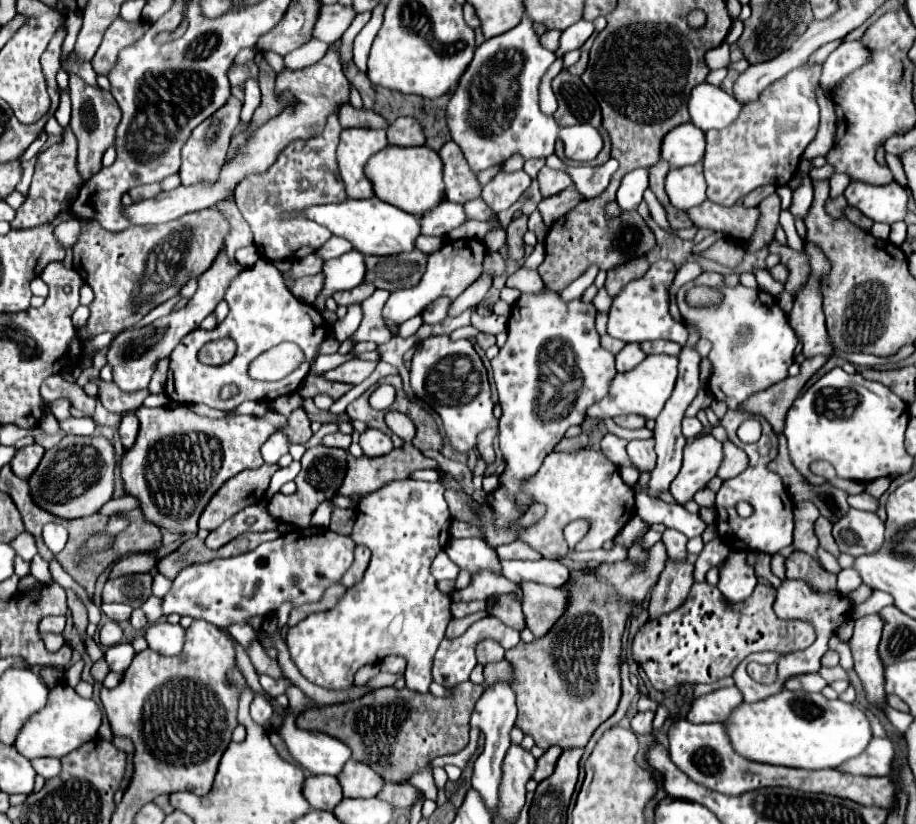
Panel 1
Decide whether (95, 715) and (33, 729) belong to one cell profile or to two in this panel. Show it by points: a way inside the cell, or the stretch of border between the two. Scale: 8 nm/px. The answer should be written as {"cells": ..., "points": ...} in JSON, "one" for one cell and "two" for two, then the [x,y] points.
{"cells":"one","points":[[64,720]]}

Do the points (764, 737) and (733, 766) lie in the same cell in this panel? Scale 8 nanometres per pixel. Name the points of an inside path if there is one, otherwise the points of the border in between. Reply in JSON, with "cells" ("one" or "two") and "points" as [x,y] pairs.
{"cells":"two","points":[[723,724],[734,752],[737,752],[738,756],[746,760],[806,770],[836,768]]}

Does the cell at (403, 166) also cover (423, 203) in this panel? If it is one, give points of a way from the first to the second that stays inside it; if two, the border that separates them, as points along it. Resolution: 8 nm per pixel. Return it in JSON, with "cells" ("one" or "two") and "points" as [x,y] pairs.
{"cells":"one","points":[[419,180]]}

